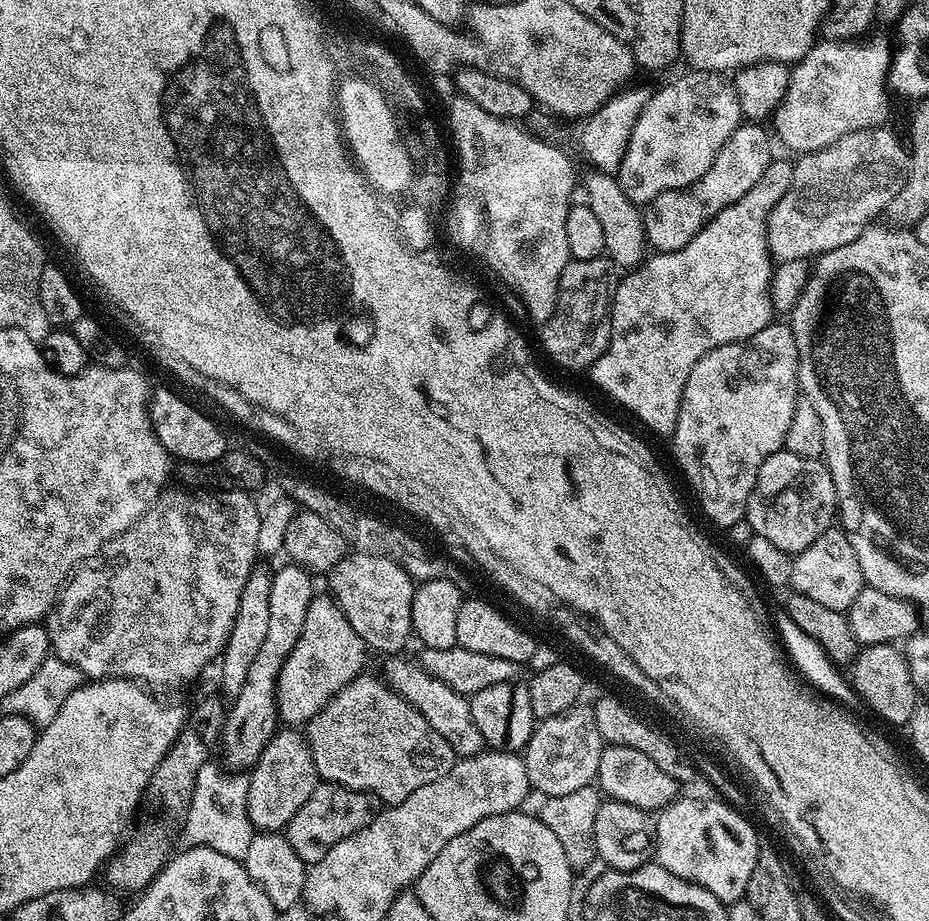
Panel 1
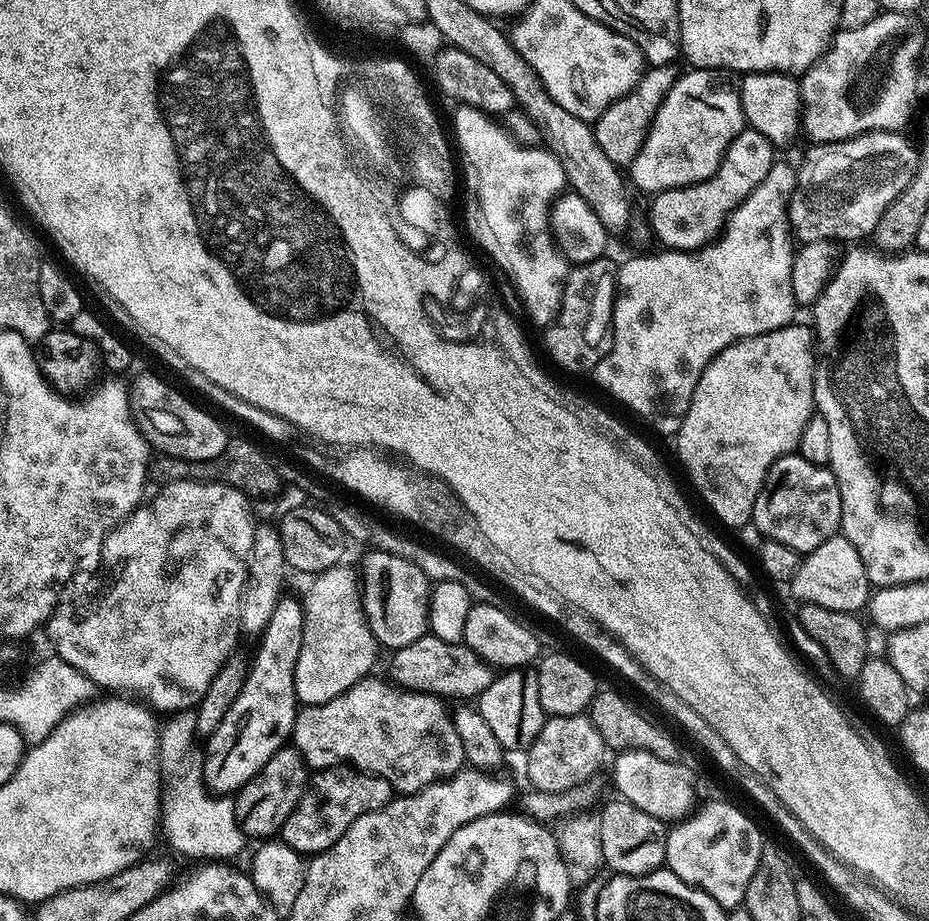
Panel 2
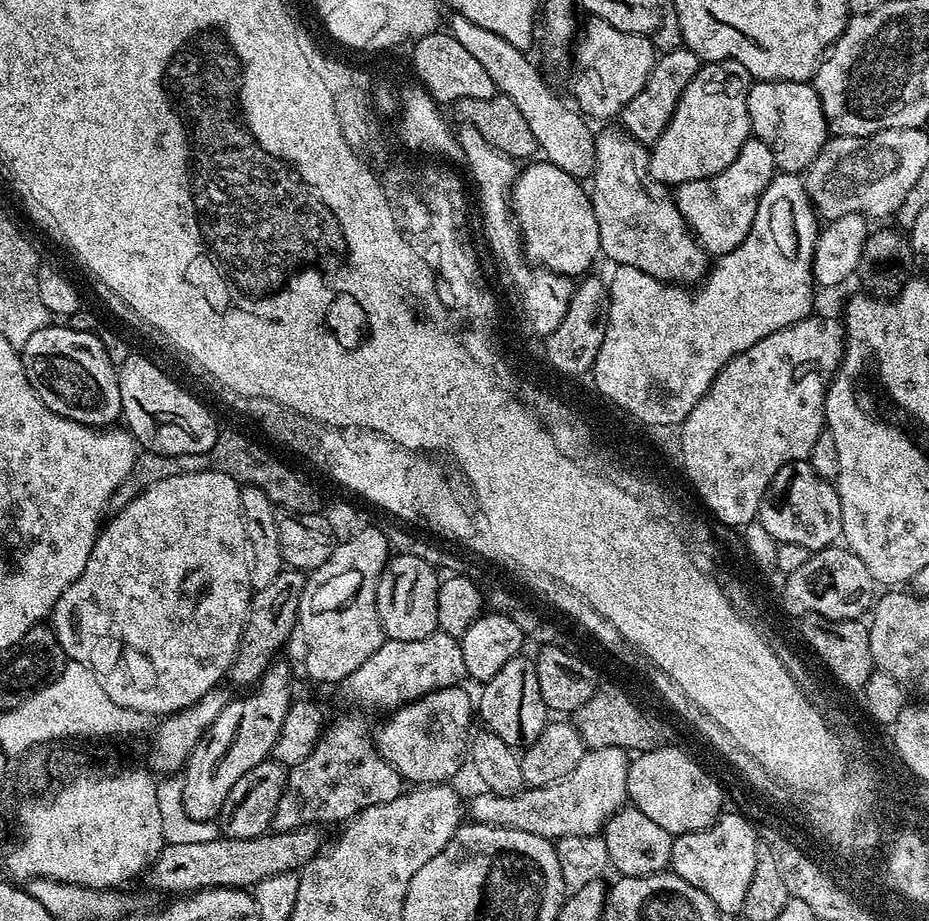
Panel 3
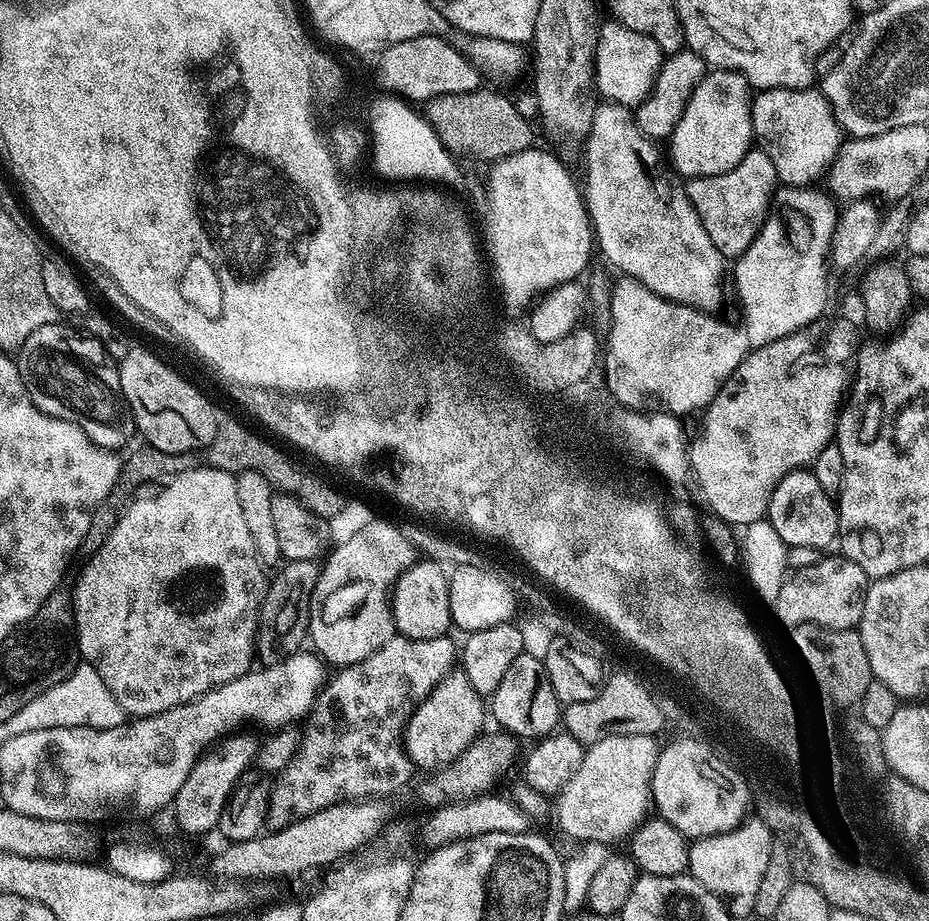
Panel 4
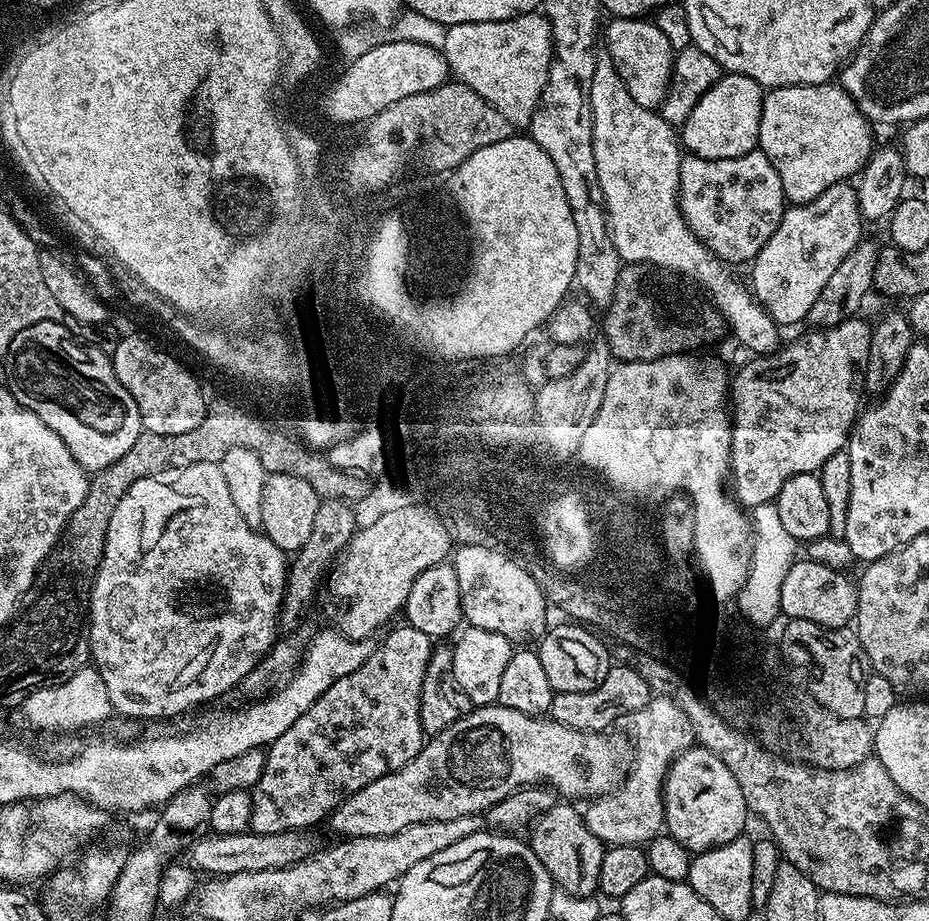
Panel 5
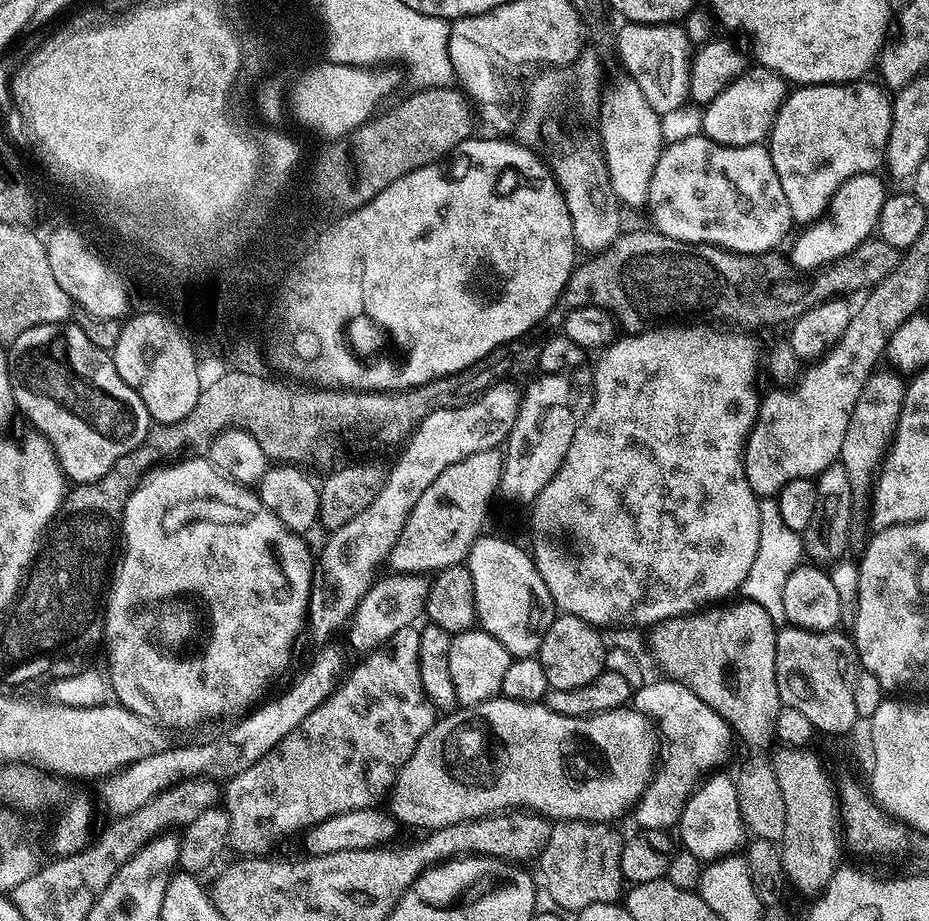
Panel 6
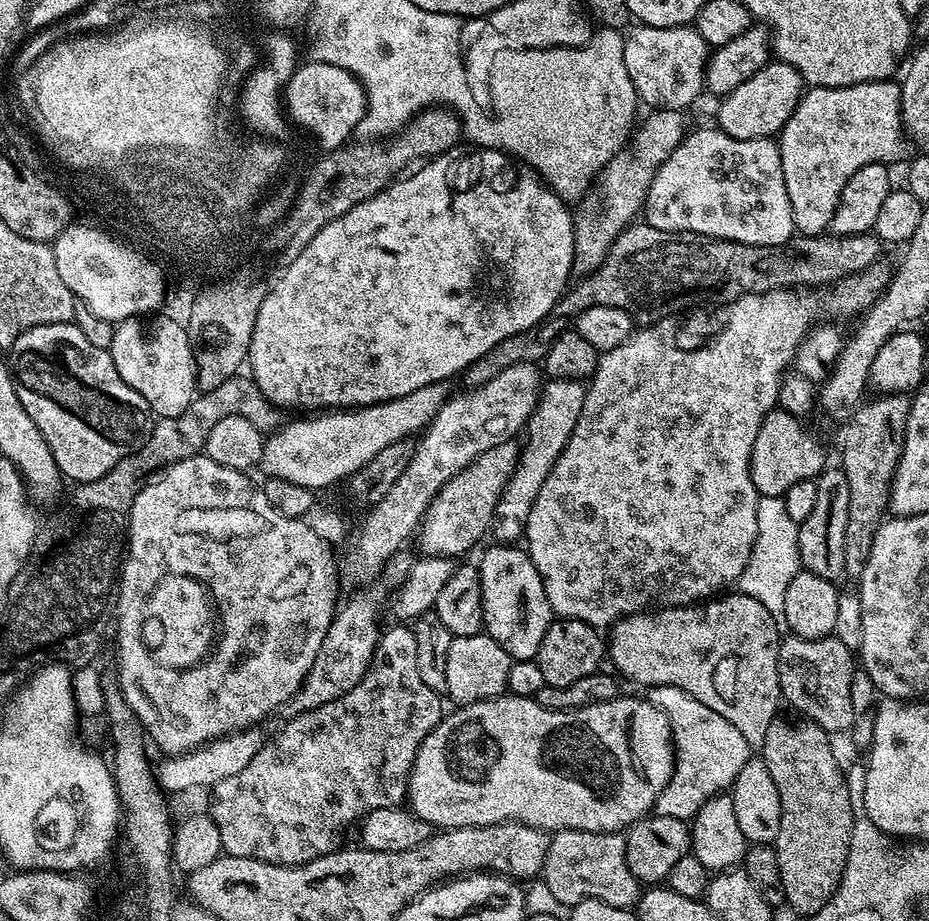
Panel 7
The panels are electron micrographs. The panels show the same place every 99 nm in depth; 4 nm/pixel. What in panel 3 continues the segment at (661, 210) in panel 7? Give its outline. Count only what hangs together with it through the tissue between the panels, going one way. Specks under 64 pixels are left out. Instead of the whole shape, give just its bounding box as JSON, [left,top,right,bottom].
[675,138,777,257]

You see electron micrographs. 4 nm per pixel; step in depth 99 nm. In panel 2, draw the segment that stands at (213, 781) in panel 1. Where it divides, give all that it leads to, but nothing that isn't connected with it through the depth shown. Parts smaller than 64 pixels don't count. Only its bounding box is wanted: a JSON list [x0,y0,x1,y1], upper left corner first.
[159,709,246,860]

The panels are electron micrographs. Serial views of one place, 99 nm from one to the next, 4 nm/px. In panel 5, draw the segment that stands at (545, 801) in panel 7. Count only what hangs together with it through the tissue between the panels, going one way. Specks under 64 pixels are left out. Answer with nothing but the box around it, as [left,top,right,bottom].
[326,702,621,838]

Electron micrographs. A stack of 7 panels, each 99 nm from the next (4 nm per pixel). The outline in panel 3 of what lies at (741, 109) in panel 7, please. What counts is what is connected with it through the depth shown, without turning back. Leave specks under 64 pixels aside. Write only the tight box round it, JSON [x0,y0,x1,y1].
[648,60,754,186]

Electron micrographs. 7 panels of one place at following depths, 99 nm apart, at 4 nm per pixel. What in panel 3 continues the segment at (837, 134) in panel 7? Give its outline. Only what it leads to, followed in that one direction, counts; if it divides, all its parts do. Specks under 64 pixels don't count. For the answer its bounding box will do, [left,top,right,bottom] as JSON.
[746,80,830,172]

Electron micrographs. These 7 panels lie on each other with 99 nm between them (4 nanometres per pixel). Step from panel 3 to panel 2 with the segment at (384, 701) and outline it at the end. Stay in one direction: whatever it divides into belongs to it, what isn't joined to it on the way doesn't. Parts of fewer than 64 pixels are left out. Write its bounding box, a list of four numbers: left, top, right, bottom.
[386,634,494,698]

